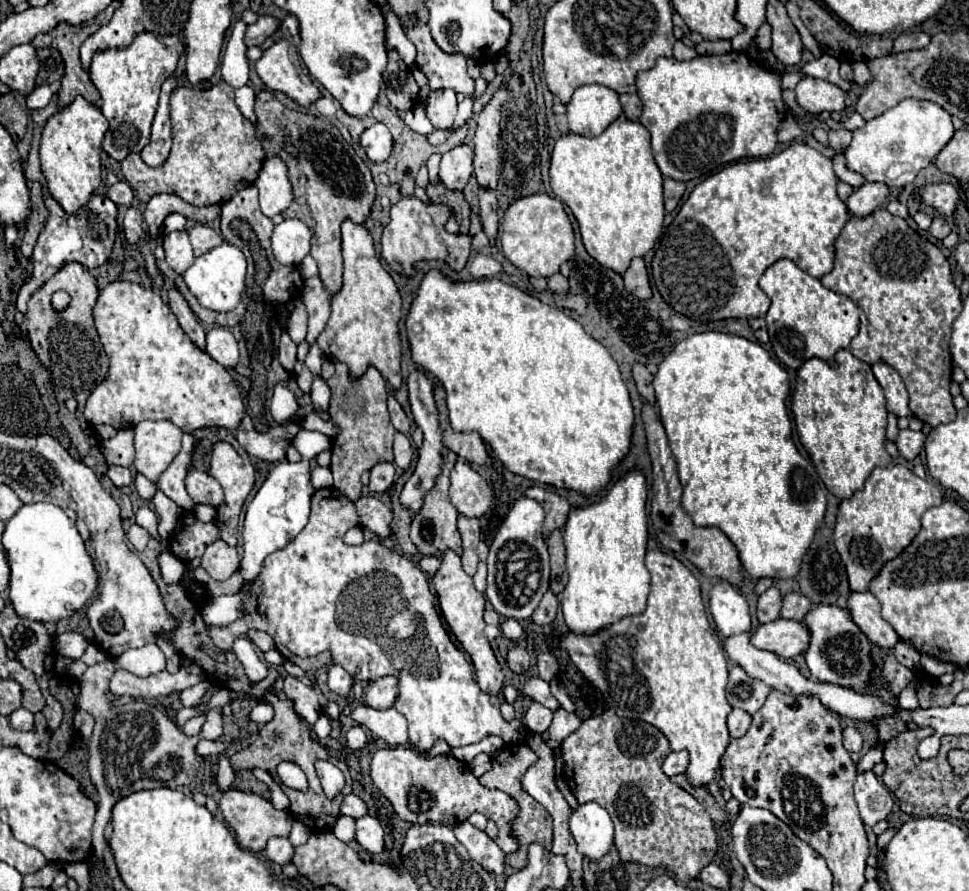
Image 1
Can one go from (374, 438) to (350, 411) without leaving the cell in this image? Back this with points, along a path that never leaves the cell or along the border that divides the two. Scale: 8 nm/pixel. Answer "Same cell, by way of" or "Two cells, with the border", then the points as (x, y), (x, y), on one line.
Same cell, by way of (364, 427)

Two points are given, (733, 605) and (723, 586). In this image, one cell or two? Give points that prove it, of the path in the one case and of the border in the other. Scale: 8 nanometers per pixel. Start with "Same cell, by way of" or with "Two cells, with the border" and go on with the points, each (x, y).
Same cell, by way of (719, 594)

